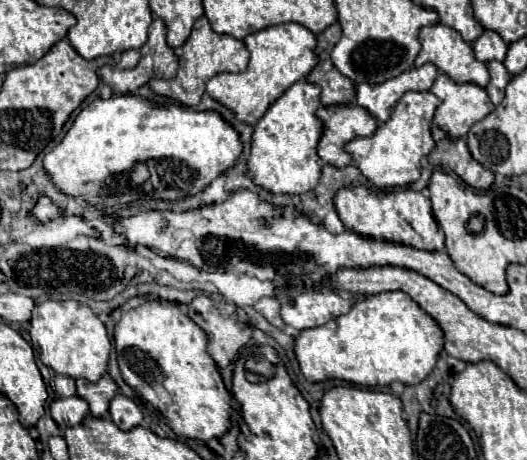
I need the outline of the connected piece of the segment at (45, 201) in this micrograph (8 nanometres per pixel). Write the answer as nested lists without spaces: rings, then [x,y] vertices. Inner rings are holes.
[[[41,194],[37,198],[37,202],[33,204],[33,208],[31,208],[31,216],[35,220],[39,220],[39,222],[51,222],[51,220],[55,220],[59,216],[59,208],[49,196]]]

